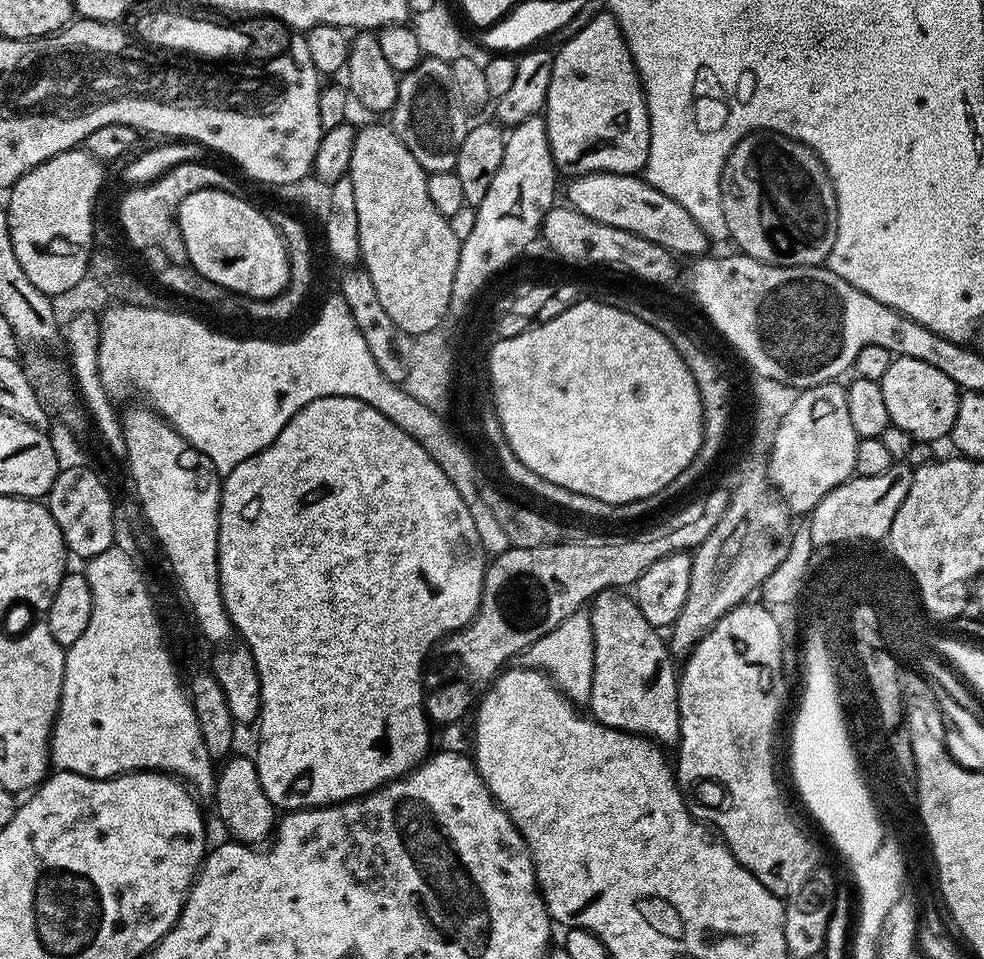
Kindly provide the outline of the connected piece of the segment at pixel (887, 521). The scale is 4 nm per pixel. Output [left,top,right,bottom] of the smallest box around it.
[807,462,913,550]

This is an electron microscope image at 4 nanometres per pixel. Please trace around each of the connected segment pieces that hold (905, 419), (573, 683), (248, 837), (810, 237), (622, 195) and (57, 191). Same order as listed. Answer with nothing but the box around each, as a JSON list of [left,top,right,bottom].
[[879,356,961,442],[520,609,593,706],[214,754,278,846],[720,132,838,266],[567,172,710,258],[7,146,104,298]]

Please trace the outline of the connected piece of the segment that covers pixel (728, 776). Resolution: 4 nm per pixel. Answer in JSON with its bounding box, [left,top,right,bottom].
[674,602,818,898]

